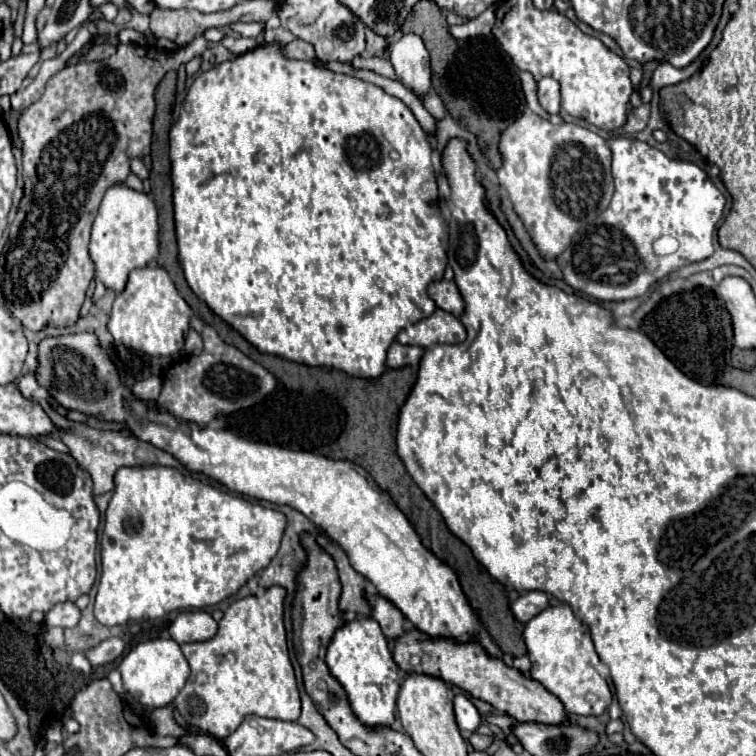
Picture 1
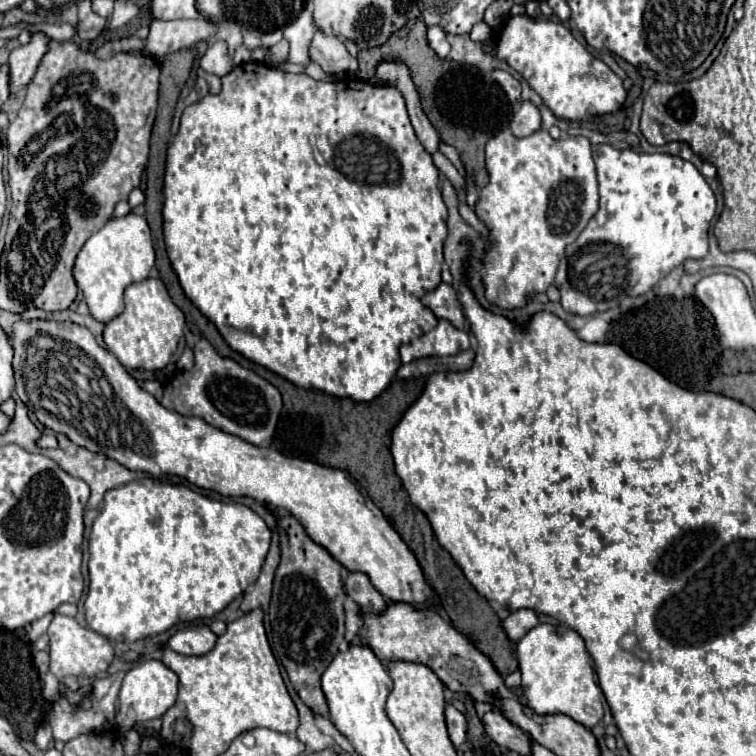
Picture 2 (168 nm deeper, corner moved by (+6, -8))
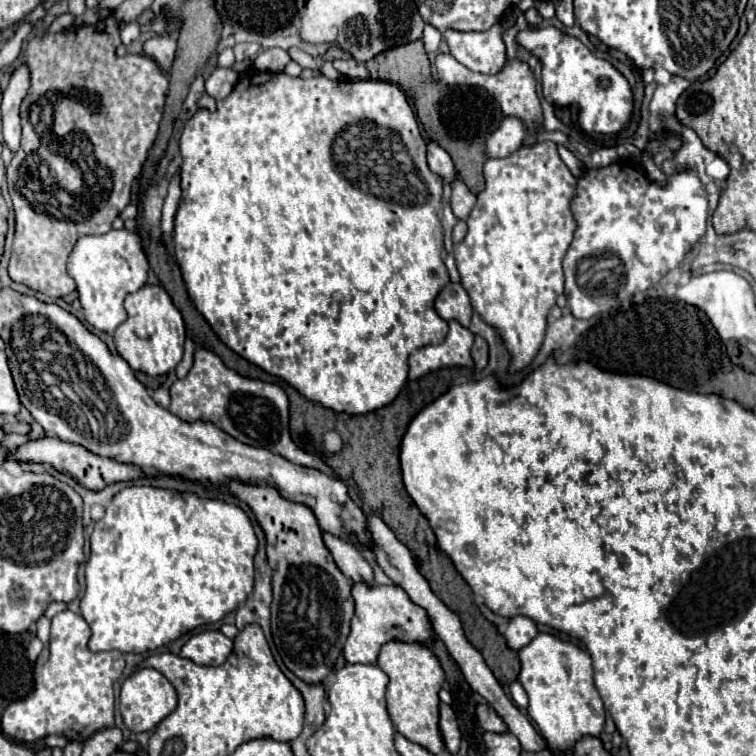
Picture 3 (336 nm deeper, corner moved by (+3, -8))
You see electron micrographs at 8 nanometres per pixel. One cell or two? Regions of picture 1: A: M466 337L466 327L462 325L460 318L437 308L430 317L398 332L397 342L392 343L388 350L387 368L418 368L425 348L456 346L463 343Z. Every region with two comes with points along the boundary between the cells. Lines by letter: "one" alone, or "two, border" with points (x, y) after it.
A: two, border (397, 342), (418, 345), (424, 348)

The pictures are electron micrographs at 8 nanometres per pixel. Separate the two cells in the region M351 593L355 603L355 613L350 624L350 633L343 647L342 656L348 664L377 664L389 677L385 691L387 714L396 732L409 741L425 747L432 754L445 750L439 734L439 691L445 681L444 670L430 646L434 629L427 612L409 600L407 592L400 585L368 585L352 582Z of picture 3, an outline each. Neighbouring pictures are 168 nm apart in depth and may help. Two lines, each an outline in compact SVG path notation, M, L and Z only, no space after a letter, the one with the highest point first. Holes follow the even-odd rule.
M352 582L351 593L355 603L355 613L342 651L342 656L348 664L375 664L379 650L391 639L419 641L431 646L435 634L427 612L419 605L414 605L400 585L371 586L363 582Z
M391 639L379 650L375 661L389 677L385 691L387 714L396 732L409 741L425 747L432 754L445 750L439 734L439 691L445 681L444 670L430 646L419 641L406 642Z

